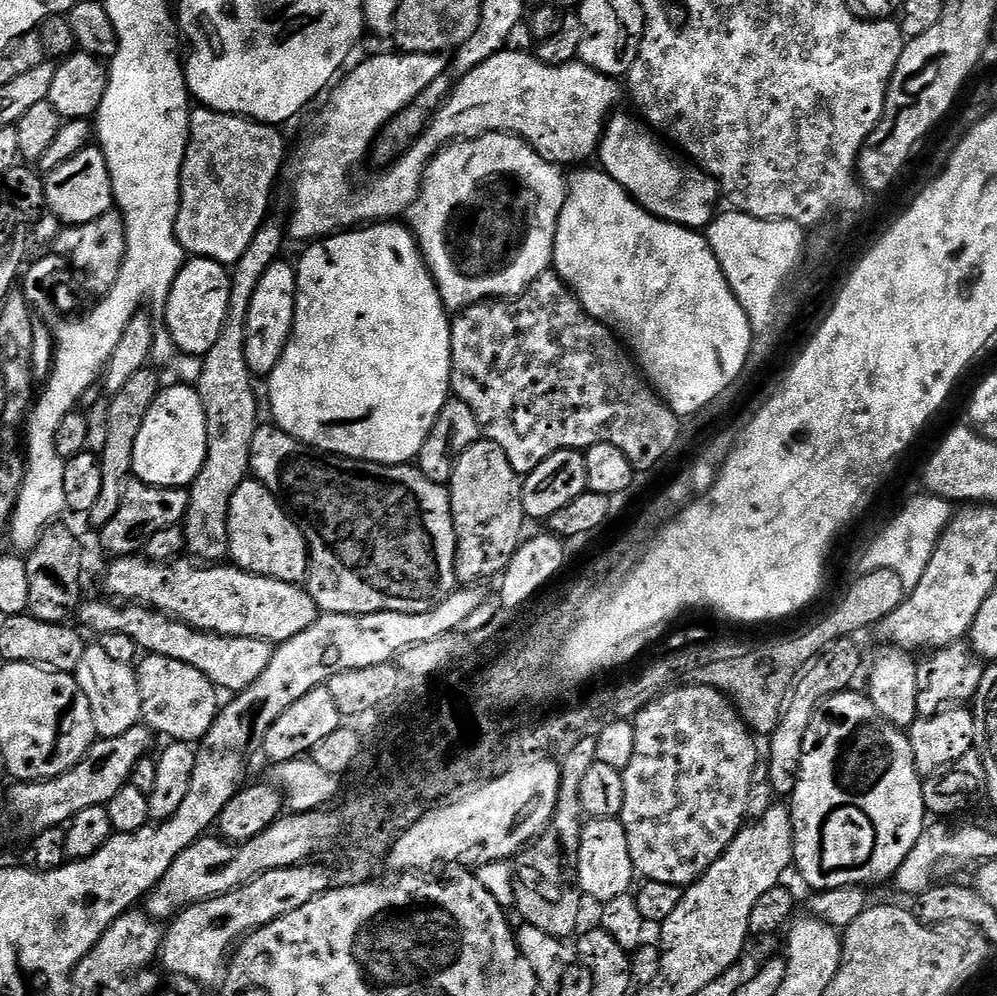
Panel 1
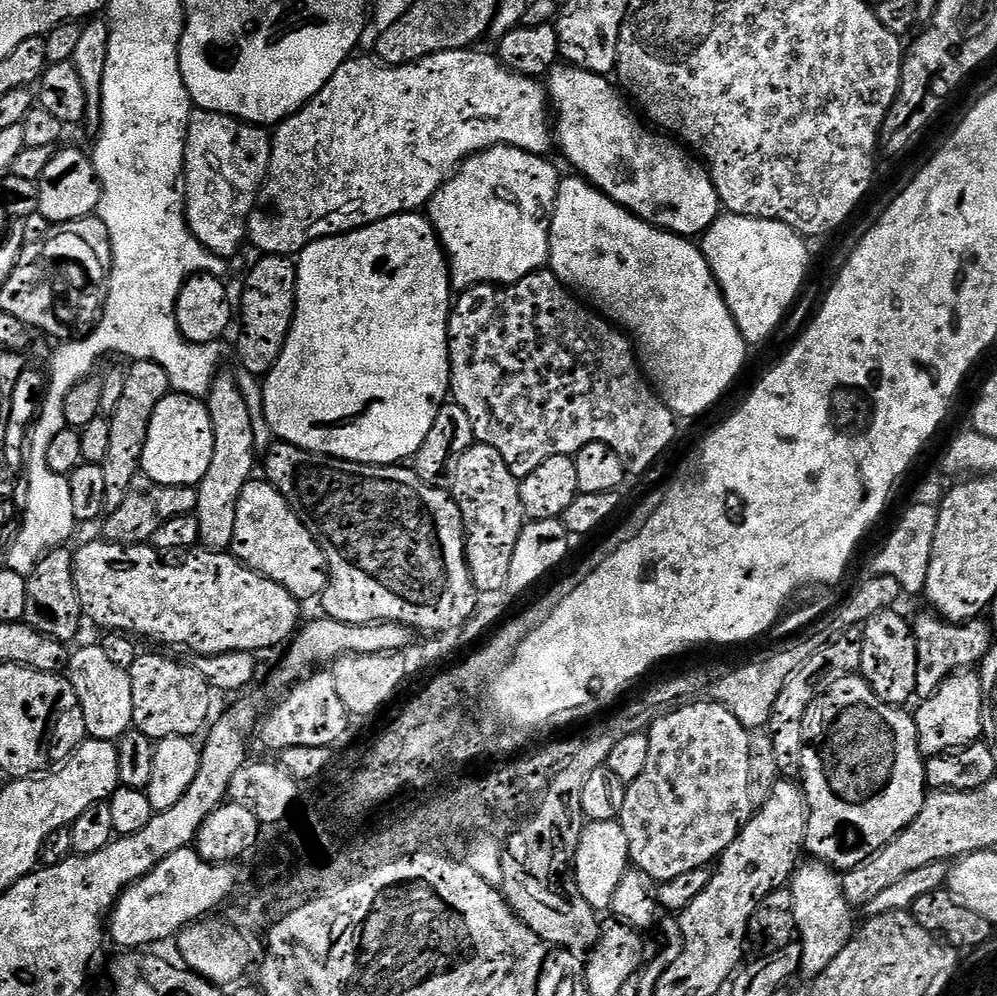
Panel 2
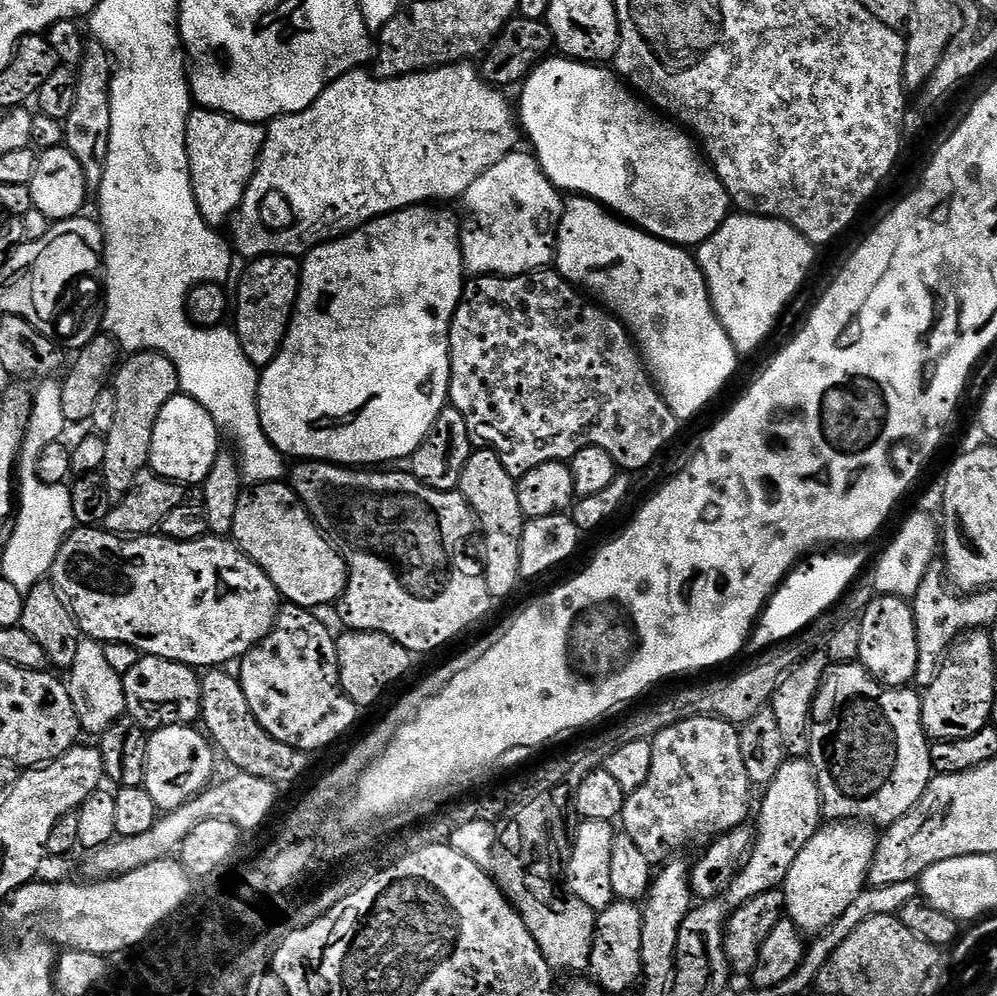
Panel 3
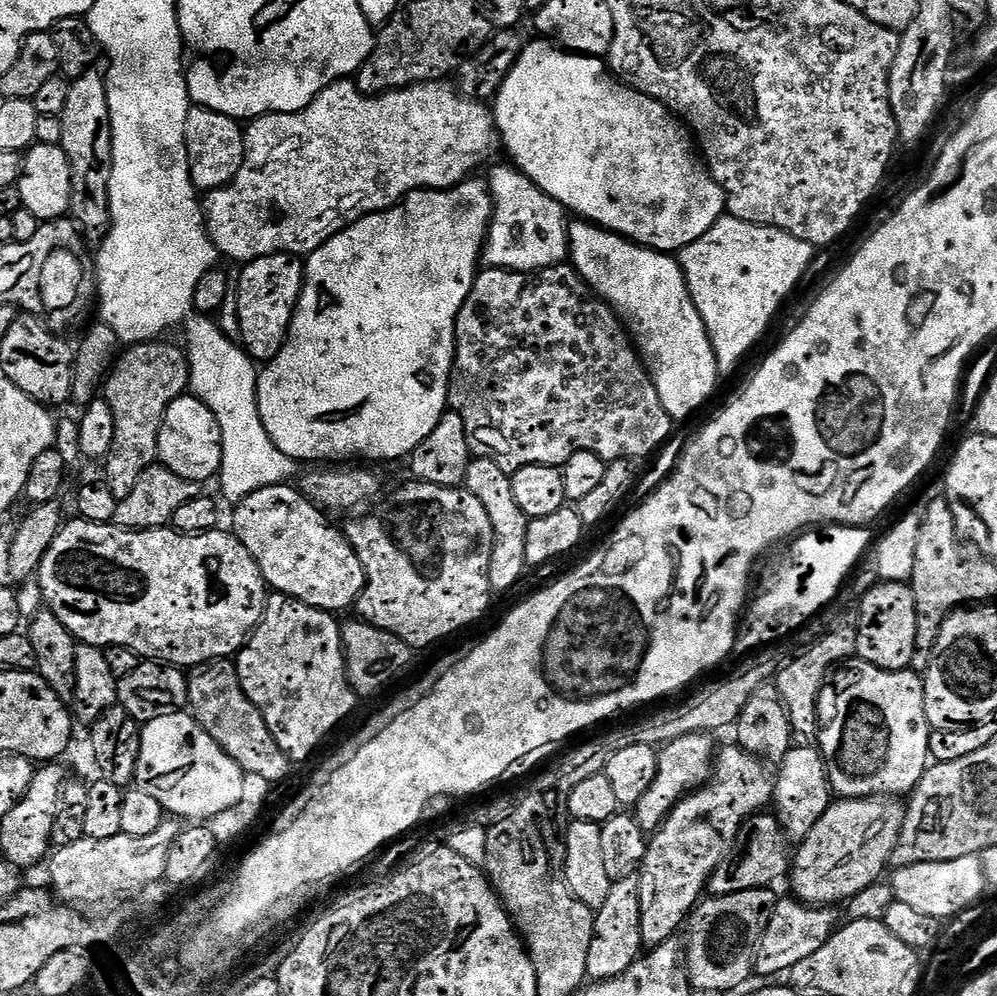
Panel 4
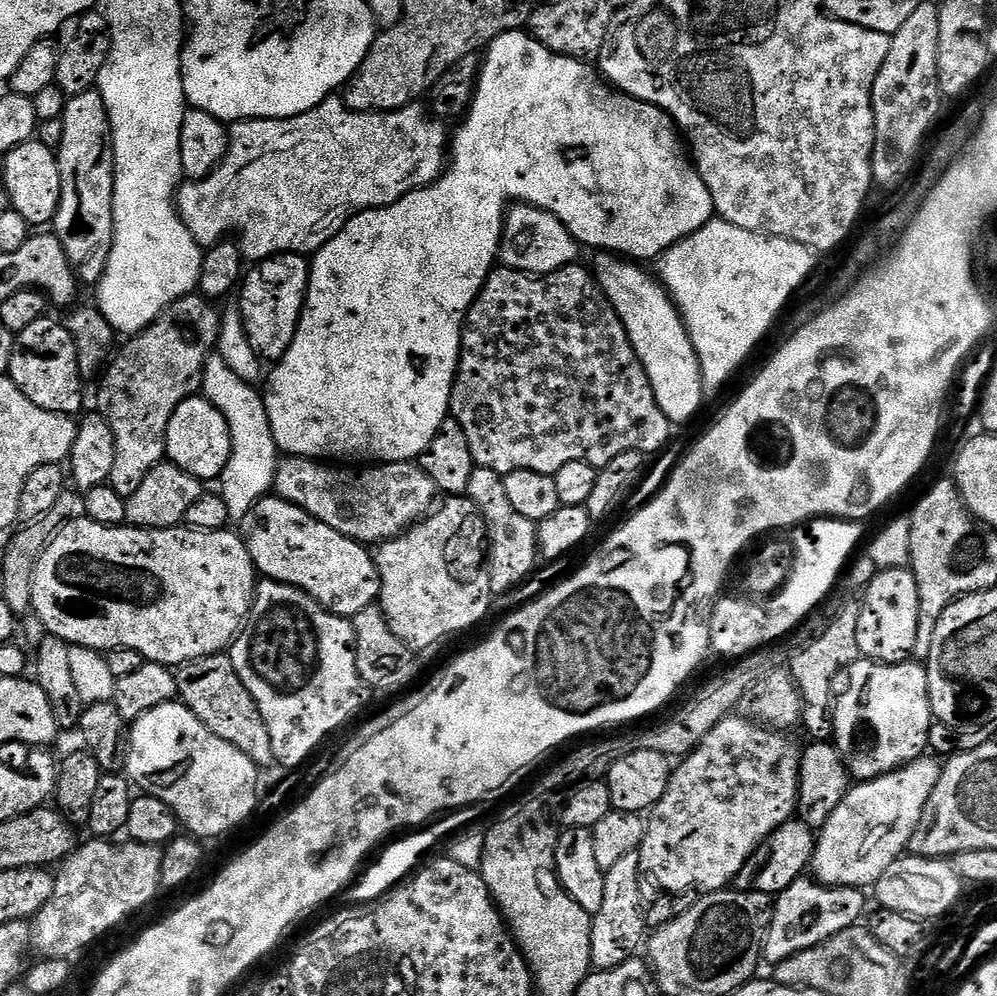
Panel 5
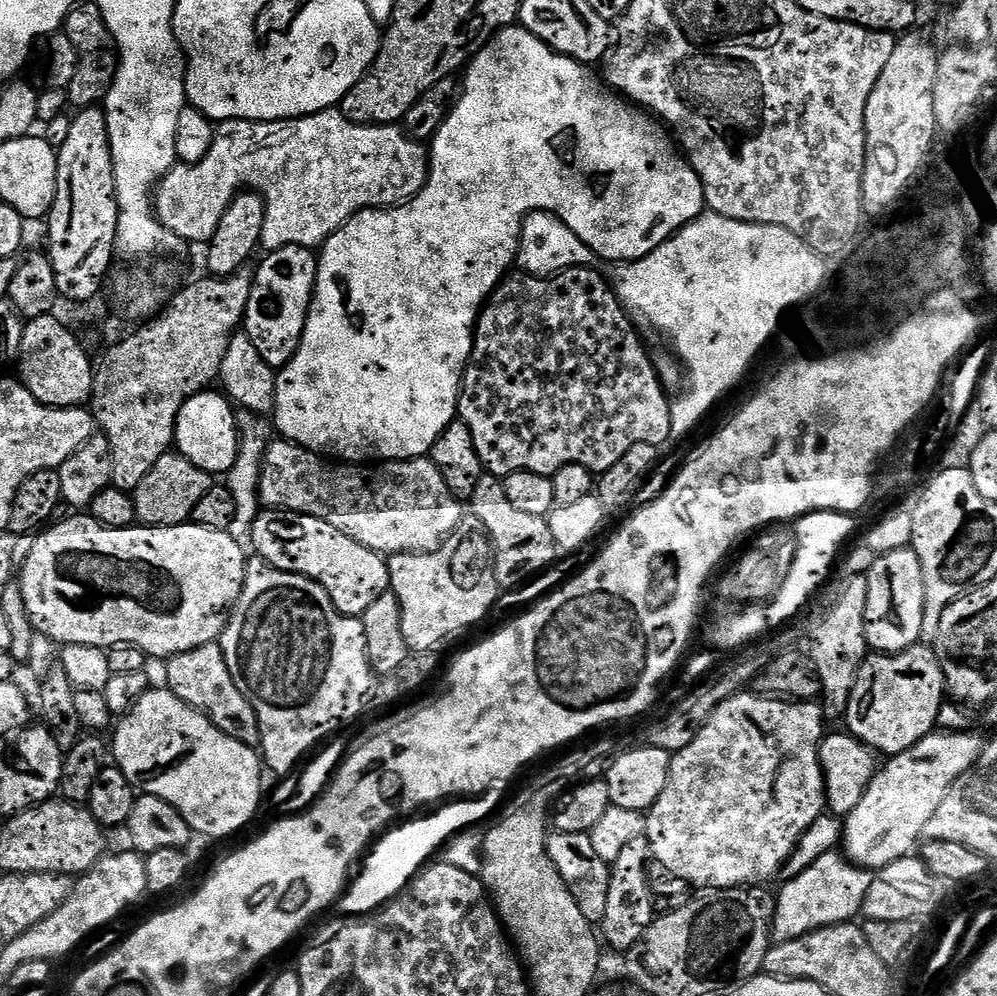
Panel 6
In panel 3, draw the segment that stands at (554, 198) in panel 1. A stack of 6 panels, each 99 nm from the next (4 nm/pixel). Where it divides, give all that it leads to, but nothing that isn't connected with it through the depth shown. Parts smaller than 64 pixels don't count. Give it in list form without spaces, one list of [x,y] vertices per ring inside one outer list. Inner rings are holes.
[[[517,150],[502,158],[502,162],[490,166],[490,170],[479,176],[470,190],[466,190],[462,197],[463,204],[468,217],[462,220],[460,249],[464,251],[464,267],[469,273],[477,276],[520,276],[524,272],[547,269],[553,263],[556,255],[556,231],[565,201],[560,189],[540,169],[535,155],[528,153],[527,156],[523,150]]]

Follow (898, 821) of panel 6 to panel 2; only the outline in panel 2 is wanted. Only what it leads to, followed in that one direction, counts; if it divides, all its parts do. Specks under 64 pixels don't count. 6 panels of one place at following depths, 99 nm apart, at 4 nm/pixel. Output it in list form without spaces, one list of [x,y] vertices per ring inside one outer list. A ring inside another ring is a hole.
[[[801,863],[797,867],[790,881],[790,887],[794,898],[796,936],[802,950],[800,972],[808,975],[808,978],[815,978],[827,970],[830,962],[834,962],[834,958],[838,958],[840,951],[851,940],[854,931],[854,923],[852,924],[854,910],[844,897],[841,873],[826,864],[807,863]]]

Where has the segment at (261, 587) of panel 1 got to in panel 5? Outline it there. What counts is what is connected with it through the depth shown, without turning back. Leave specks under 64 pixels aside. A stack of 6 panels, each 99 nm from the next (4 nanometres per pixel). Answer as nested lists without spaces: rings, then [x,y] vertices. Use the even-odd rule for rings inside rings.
[[[87,518],[72,519],[49,541],[43,554],[38,558],[33,576],[31,611],[37,620],[44,623],[44,631],[47,635],[62,638],[69,646],[97,650],[129,648],[130,650],[138,650],[138,654],[142,654],[145,661],[179,666],[194,658],[206,658],[210,654],[224,652],[231,645],[240,629],[244,627],[248,613],[252,611],[252,599],[256,596],[257,583],[257,570],[252,565],[252,559],[246,550],[243,539],[235,531],[200,532],[196,528],[187,526],[178,528],[133,528],[131,526],[111,528]]]

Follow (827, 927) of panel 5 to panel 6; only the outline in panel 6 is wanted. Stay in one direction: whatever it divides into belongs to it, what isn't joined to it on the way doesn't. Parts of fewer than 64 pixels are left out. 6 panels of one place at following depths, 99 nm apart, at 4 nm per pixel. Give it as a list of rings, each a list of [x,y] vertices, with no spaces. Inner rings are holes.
[[[839,851],[822,854],[822,858],[818,858],[818,862],[810,866],[810,870],[802,870],[802,874],[798,874],[793,880],[784,880],[780,892],[775,893],[773,941],[793,940],[819,928],[855,921],[856,915],[861,915],[866,893],[872,885],[872,877],[873,873],[869,869],[857,868]]]

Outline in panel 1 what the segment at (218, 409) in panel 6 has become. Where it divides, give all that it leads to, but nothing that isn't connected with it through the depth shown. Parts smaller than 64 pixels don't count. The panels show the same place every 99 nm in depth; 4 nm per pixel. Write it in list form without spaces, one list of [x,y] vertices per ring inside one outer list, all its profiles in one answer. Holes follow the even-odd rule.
[[[176,382],[173,388],[165,387],[142,422],[142,430],[134,441],[132,476],[159,488],[188,488],[206,462],[206,410],[195,387]]]

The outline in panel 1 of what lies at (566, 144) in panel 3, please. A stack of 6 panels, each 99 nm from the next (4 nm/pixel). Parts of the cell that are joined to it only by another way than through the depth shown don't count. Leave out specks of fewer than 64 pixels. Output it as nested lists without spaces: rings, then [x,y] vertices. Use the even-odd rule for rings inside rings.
[[[616,114],[609,119],[598,149],[599,167],[607,172],[610,178],[614,178],[614,182],[618,182],[618,186],[628,191],[629,196],[652,216],[671,224],[680,224],[683,228],[707,229],[718,212],[716,199],[719,201],[722,196],[719,184],[703,168],[696,167],[683,155],[673,151],[653,129],[648,127],[643,119],[632,116]]]

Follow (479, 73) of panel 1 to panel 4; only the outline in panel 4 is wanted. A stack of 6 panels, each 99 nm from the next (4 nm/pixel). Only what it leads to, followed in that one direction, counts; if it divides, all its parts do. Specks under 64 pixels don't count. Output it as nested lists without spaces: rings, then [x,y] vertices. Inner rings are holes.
[[[351,79],[335,80],[332,85],[326,90],[322,90],[315,98],[314,102],[310,102],[308,108],[303,108],[300,112],[272,112],[268,116],[258,116],[255,120],[247,125],[244,133],[244,161],[238,170],[238,174],[231,180],[224,188],[216,188],[207,193],[208,201],[203,201],[202,207],[204,209],[204,218],[208,226],[208,236],[212,239],[212,245],[216,247],[217,253],[221,257],[229,256],[232,260],[240,260],[239,262],[247,262],[249,260],[257,260],[263,256],[270,254],[278,254],[279,252],[291,252],[292,255],[301,258],[307,257],[314,250],[318,250],[318,246],[322,246],[330,238],[334,238],[344,228],[347,228],[349,223],[353,220],[361,220],[364,216],[368,216],[371,212],[385,212],[388,208],[392,208],[395,204],[400,203],[404,197],[408,196],[411,192],[423,192],[425,190],[439,190],[441,188],[453,188],[455,184],[463,184],[465,180],[473,175],[472,172],[492,151],[498,148],[498,133],[496,130],[496,117],[493,109],[487,103],[479,100],[468,100],[463,94],[455,87],[452,88],[448,82],[444,80],[431,80],[425,84],[411,84],[408,88],[399,88],[396,92],[384,92],[381,96],[365,96]]]

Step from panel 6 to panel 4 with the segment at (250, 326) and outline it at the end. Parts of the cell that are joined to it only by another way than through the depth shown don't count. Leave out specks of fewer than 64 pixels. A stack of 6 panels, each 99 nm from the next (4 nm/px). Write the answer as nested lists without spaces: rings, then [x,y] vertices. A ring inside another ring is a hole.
[[[279,252],[249,260],[241,267],[244,269],[240,272],[240,281],[234,284],[238,294],[239,343],[253,361],[273,360],[278,350],[282,350],[296,313],[300,292],[304,289],[304,265],[301,257],[291,252]]]

